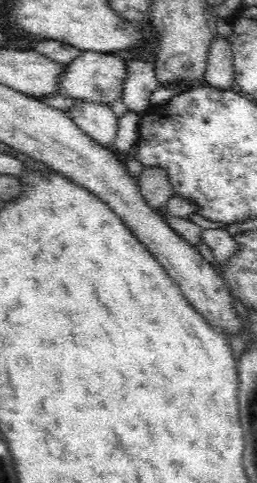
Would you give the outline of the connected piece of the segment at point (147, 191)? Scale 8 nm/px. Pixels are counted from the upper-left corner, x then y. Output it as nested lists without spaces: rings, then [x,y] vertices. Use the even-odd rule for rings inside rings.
[[[143,167],[139,173],[139,185],[146,203],[153,210],[163,211],[167,202],[174,196],[174,189],[164,167]]]

